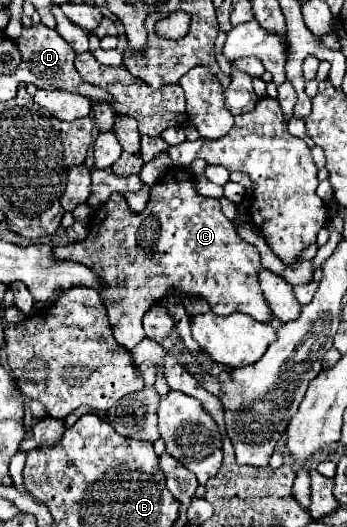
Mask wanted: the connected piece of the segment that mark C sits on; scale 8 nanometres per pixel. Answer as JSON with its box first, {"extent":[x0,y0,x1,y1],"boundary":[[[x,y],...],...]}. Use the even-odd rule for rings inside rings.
{"extent":[54,168,274,350],"boundary":[[[170,168],[168,174],[152,186],[152,202],[146,204],[144,212],[132,212],[128,208],[128,202],[122,194],[114,192],[108,202],[96,210],[90,218],[90,232],[84,242],[66,244],[66,246],[54,246],[54,252],[62,260],[74,260],[80,262],[102,278],[106,290],[104,298],[108,300],[108,318],[112,322],[112,332],[120,346],[126,350],[132,350],[138,342],[146,336],[142,319],[146,310],[162,298],[168,296],[170,290],[180,290],[190,296],[200,296],[210,304],[210,310],[218,316],[226,316],[232,312],[244,312],[256,318],[258,322],[268,322],[274,318],[274,312],[270,310],[270,304],[264,298],[264,292],[260,288],[258,270],[260,270],[260,256],[252,244],[244,242],[240,234],[234,230],[234,224],[222,214],[220,202],[214,198],[200,196],[190,182],[192,176],[186,174],[182,168]]]}

